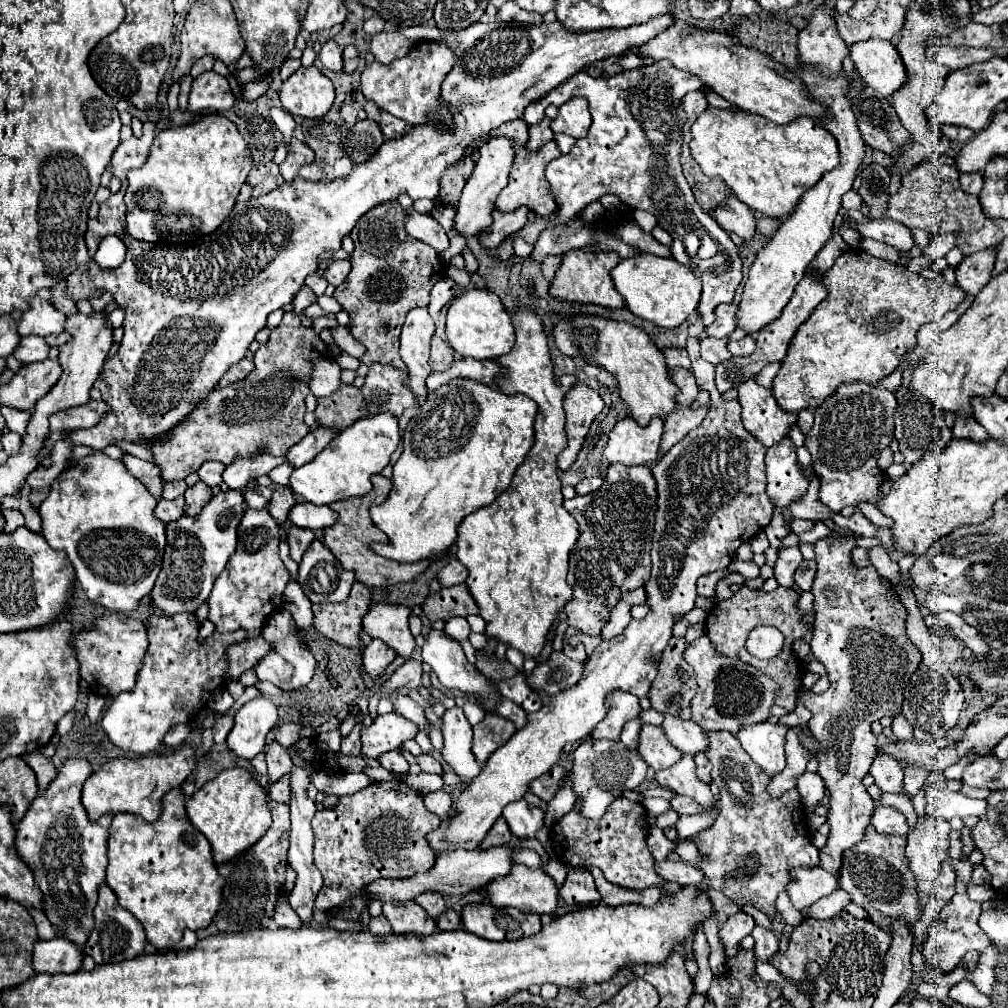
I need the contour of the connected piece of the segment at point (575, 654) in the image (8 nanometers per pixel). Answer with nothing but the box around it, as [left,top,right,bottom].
[564,642,586,662]

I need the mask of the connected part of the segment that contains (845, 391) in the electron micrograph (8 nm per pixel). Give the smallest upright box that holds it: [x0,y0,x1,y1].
[806,382,896,512]

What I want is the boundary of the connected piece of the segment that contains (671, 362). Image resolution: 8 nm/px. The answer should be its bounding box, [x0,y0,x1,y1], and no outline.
[664,348,690,368]

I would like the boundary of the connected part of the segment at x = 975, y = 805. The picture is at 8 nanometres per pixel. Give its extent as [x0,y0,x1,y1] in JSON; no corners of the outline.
[926,790,986,820]

